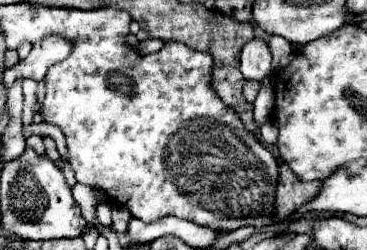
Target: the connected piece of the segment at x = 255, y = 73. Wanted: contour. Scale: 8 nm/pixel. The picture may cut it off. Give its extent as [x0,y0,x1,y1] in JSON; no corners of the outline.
[240,38,272,82]

